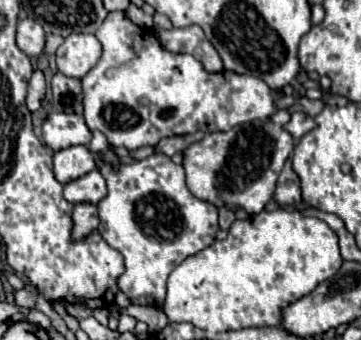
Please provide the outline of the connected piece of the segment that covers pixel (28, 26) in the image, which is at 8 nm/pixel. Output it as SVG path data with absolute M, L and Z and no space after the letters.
M30 18L18 22L16 44L24 54L40 56L44 52L44 30L42 30L42 26Z

